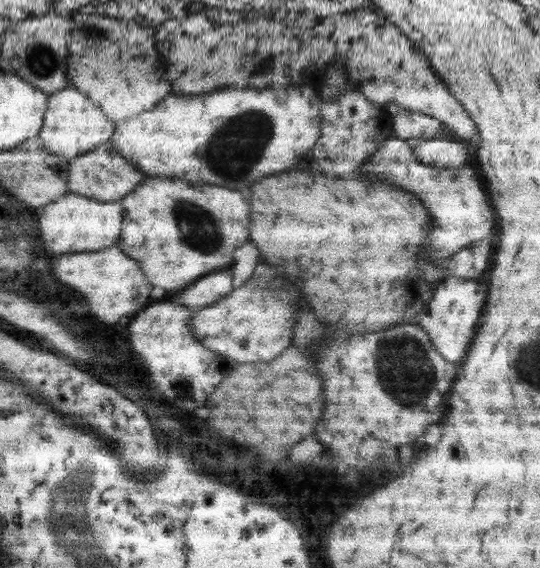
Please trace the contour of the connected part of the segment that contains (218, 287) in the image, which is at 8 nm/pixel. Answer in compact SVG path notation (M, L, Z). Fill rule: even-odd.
M228 270L210 272L210 275L199 277L194 283L179 291L178 304L184 305L191 312L218 301L232 291L231 275Z

